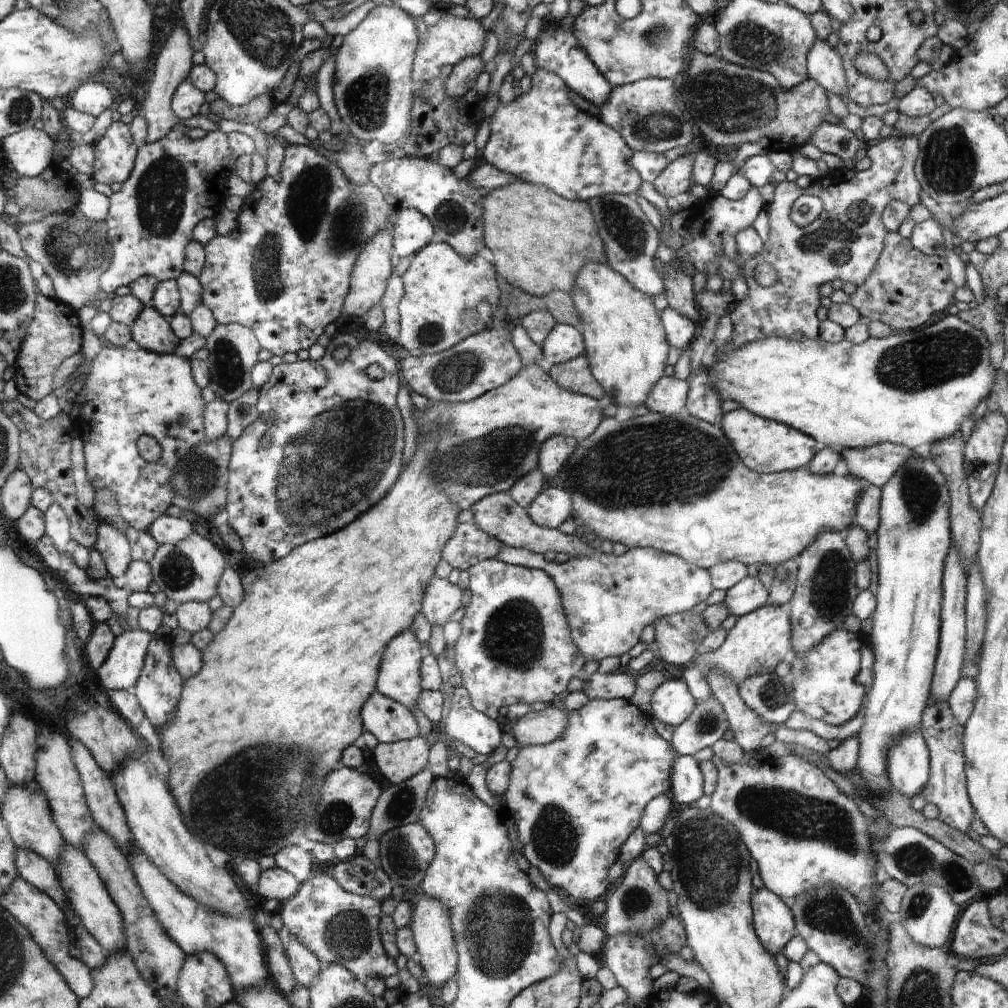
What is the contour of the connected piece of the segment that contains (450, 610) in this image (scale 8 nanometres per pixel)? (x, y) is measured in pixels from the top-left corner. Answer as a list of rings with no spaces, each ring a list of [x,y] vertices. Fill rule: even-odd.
[[[436,576],[430,579],[423,594],[421,611],[431,626],[443,626],[450,621],[450,616],[465,604],[461,591],[458,585],[453,585],[448,579]]]

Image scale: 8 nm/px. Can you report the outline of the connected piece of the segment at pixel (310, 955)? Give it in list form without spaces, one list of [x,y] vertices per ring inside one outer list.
[[[294,938],[289,942],[285,953],[297,984],[309,990],[309,986],[316,980],[322,963],[309,948]]]

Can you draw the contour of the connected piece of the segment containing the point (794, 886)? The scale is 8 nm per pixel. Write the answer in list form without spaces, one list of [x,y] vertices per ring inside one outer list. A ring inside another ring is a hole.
[[[792,753],[780,758],[762,759],[761,764],[756,767],[748,763],[726,764],[724,762],[718,762],[717,783],[711,796],[710,810],[722,818],[728,819],[739,830],[745,845],[750,849],[750,854],[758,863],[763,886],[770,892],[777,894],[780,898],[790,898],[790,896],[794,898],[810,889],[820,889],[821,887],[831,886],[835,889],[842,889],[849,892],[858,901],[862,912],[865,914],[874,912],[874,910],[881,905],[879,899],[880,885],[876,879],[876,868],[878,868],[880,863],[877,861],[876,854],[873,852],[871,832],[869,831],[872,824],[864,817],[860,809],[858,809],[858,805],[856,805],[854,799],[840,791],[840,788],[820,766],[809,763],[806,759]]]

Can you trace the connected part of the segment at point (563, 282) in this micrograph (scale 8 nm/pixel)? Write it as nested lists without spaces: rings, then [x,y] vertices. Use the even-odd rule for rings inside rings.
[[[512,180],[507,185],[485,191],[483,198],[485,246],[494,254],[494,264],[504,281],[534,297],[562,291],[570,294],[577,272],[590,261],[608,263],[605,243],[598,234],[596,219],[587,201],[574,201],[544,185]]]

